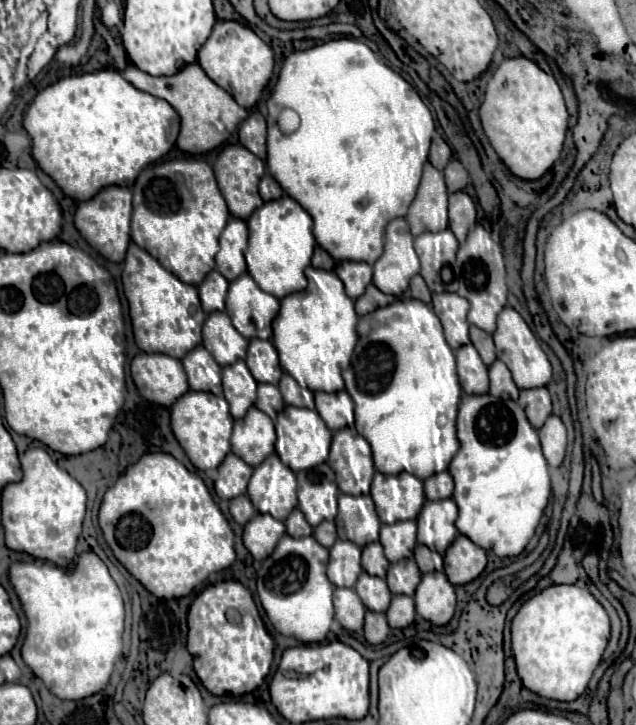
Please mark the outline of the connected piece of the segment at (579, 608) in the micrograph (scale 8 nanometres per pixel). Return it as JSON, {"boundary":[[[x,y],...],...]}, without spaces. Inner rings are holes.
{"boundary":[[[550,585],[528,599],[512,619],[512,653],[526,689],[556,701],[580,697],[610,637],[610,619],[588,589]]]}

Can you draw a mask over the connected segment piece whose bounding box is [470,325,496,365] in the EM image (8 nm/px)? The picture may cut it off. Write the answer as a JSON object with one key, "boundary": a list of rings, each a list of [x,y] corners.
{"boundary":[[[470,325],[470,341],[472,341],[472,345],[476,347],[476,351],[480,353],[482,361],[484,361],[486,365],[490,365],[490,363],[496,359],[496,355],[494,355],[494,341],[492,341],[492,335],[488,335],[486,331],[482,331],[482,329]]]}

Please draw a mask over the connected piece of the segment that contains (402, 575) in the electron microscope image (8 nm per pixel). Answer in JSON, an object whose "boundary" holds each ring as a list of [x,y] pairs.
{"boundary":[[[404,559],[402,563],[392,563],[388,567],[388,587],[392,595],[414,595],[418,583],[422,579],[422,573],[414,559]]]}

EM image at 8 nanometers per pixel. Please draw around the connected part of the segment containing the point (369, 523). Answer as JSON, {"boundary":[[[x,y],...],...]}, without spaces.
{"boundary":[[[340,495],[338,497],[338,515],[336,515],[338,537],[364,547],[378,541],[380,521],[374,511],[374,501],[370,495]]]}

